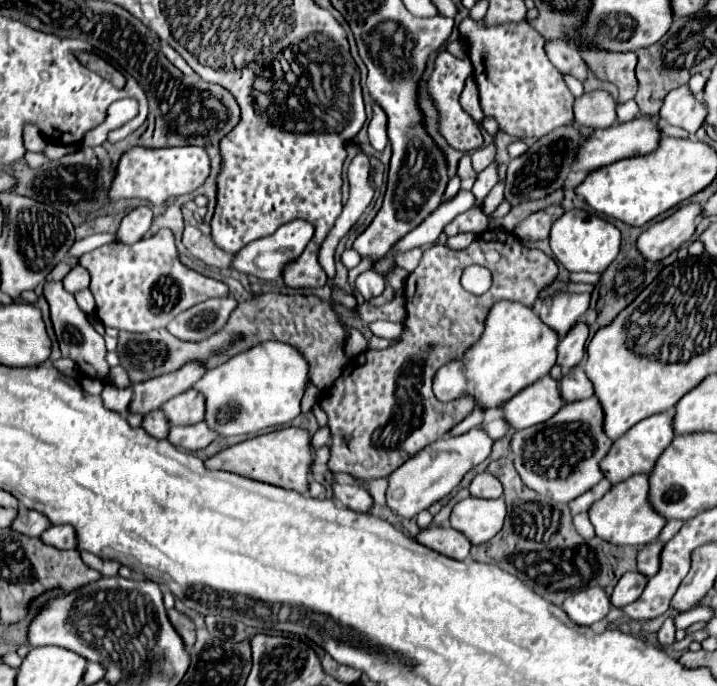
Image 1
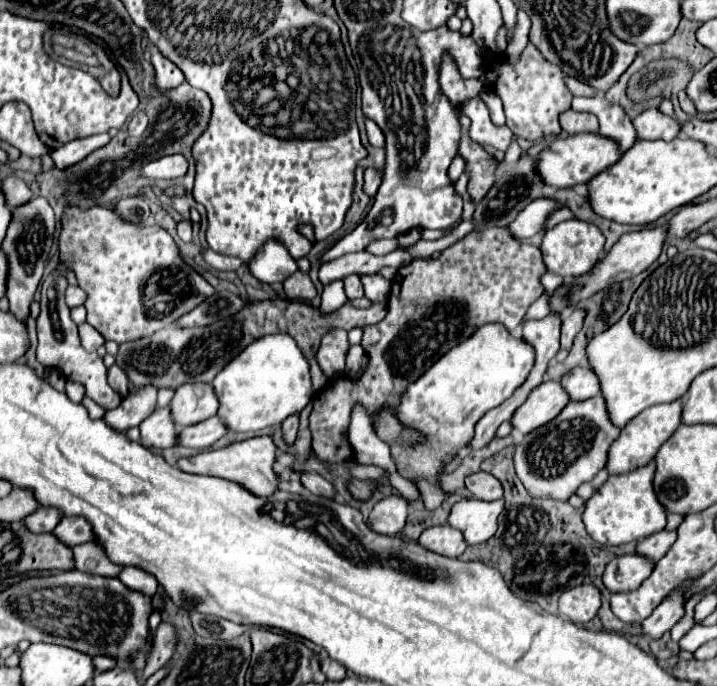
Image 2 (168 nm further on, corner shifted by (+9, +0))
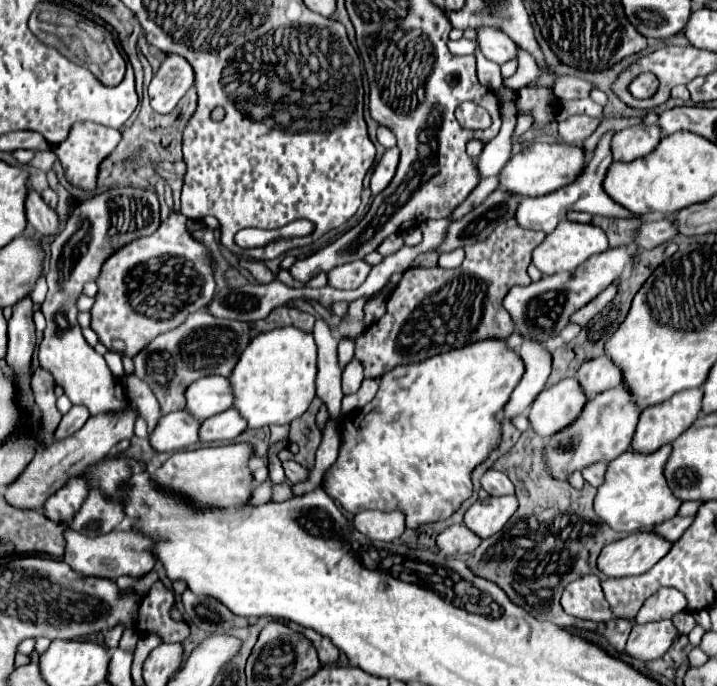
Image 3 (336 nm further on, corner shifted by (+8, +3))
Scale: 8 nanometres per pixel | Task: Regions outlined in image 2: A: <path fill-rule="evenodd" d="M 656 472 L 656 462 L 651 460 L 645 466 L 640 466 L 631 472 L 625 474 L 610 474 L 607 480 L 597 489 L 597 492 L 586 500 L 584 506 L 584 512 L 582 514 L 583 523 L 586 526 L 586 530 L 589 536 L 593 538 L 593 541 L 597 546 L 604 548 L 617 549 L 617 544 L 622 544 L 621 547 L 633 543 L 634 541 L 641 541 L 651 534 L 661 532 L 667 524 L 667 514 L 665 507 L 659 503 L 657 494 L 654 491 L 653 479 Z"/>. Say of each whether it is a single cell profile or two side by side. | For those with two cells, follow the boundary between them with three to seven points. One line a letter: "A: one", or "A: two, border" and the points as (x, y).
A: one

